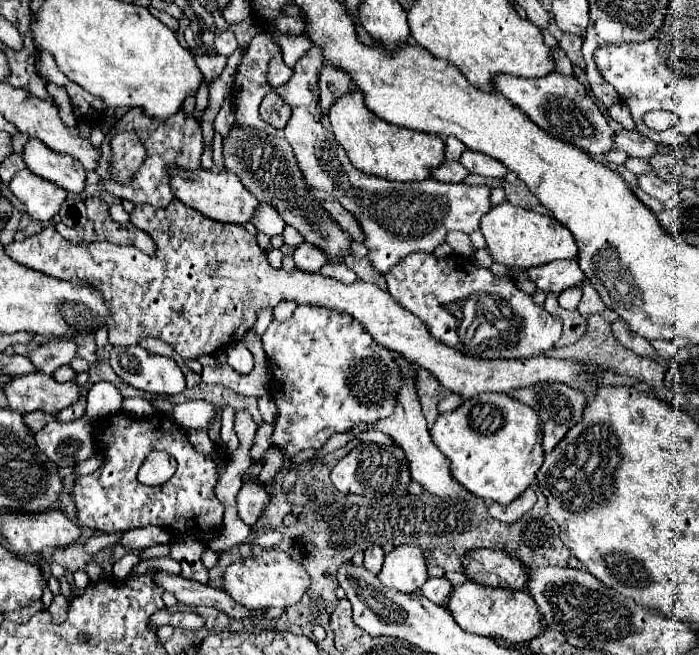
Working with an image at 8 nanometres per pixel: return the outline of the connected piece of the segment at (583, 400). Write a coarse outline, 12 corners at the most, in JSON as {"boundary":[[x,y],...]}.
{"boundary":[[543,382],[511,396],[543,422],[551,452],[579,422],[587,396],[567,384]]}

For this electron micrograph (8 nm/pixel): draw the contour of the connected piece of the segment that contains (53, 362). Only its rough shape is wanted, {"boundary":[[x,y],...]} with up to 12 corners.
{"boundary":[[53,340],[31,352],[29,360],[43,374],[77,356],[77,344]]}

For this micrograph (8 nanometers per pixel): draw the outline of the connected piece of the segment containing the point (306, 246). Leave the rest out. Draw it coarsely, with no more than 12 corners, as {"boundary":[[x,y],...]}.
{"boundary":[[303,242],[295,248],[295,266],[319,272],[329,262],[325,250]]}

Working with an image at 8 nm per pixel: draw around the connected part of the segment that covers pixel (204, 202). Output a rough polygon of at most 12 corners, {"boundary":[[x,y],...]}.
{"boundary":[[227,170],[181,176],[177,200],[219,222],[245,224],[259,204]]}

